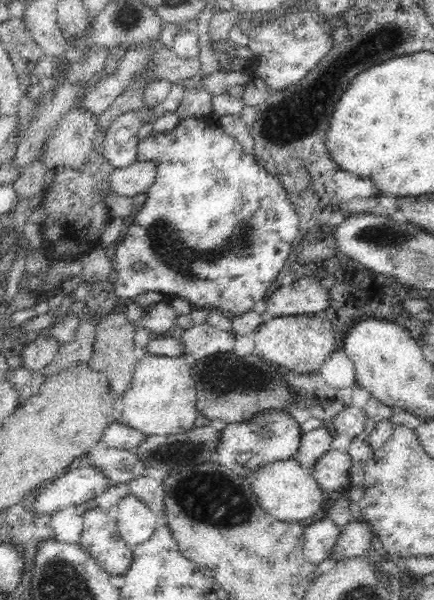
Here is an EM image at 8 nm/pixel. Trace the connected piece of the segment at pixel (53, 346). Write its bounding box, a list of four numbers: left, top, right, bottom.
[21,333,61,373]

